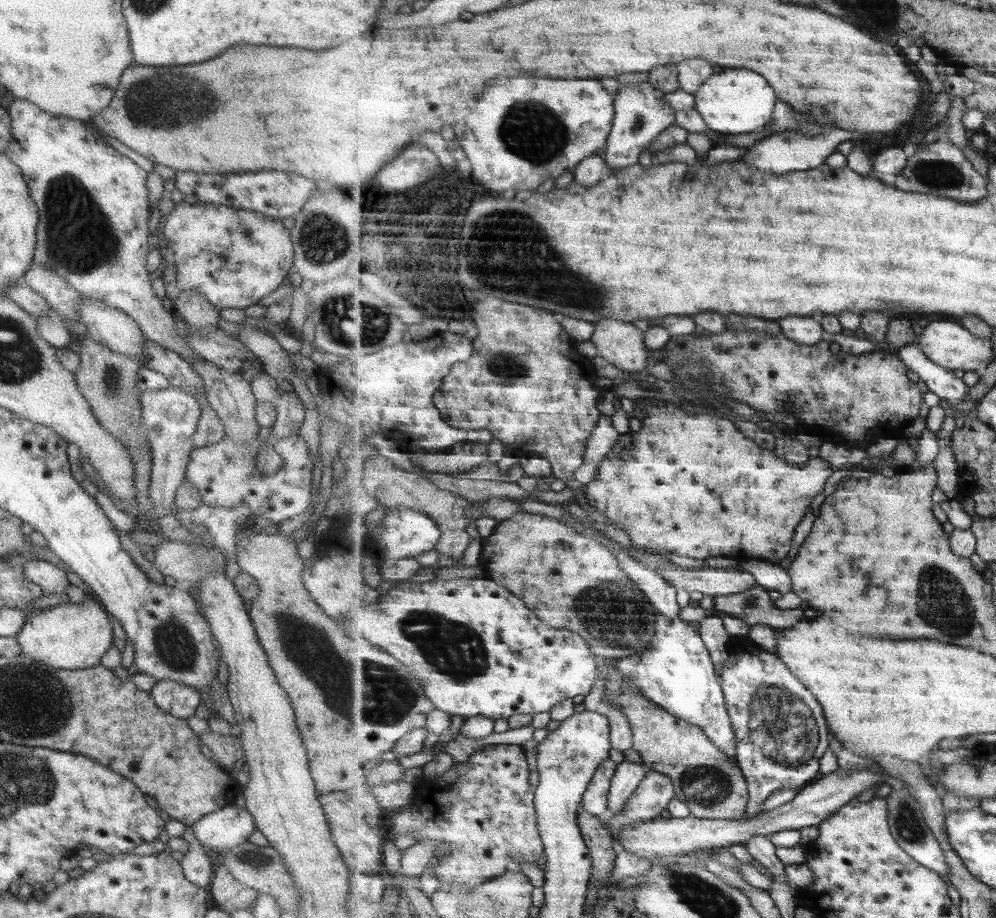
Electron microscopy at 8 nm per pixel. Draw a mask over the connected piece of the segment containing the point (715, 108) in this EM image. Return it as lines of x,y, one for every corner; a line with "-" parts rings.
720,70
703,86
703,89
695,95
696,108
707,120
708,126
716,132
724,134
748,134
751,132
763,131
774,120
777,109
778,94
770,86
770,82
754,72
754,70

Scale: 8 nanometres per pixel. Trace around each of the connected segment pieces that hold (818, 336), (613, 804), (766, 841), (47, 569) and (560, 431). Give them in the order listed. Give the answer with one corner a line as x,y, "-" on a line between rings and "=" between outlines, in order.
813,317
784,318
780,320
780,324
785,335
800,344
814,346
829,336
824,325
816,322
=
630,760
619,765
613,780
612,792
610,792
610,814
620,814
626,810
630,799
640,788
646,773
650,770
645,764
639,764
=
757,836
745,846
755,859
774,874
775,880
791,885
789,866
781,859
777,851
779,846
771,841
770,836
=
33,558
23,565
23,574
30,582
38,584
44,594
61,594
75,582
64,569
46,561
=
492,298
492,300
476,306
476,314
472,314
472,317
478,330
475,337
477,353
468,362
456,365
449,376
445,378
441,390
436,394
437,407
442,410
446,422
464,430
493,430
496,438
501,439
506,445
512,444
514,448
520,448
520,452
524,456
546,458
552,464
552,474
556,478
563,481
576,479
578,470
582,469
582,466
586,464
585,456
589,449
590,439
603,417
602,410
600,410
602,391
596,385
596,380
600,376
596,373
596,368
578,350
576,341
563,326
562,317
544,310
542,307
526,306
526,303
508,302
508,300
502,300
502,298

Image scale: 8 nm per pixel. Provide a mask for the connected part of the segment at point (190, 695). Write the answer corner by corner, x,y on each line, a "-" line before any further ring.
162,680
156,682
154,688
149,693
158,707
167,710
168,714
172,716
188,719
196,713
196,708
202,702
201,692
174,682
174,680

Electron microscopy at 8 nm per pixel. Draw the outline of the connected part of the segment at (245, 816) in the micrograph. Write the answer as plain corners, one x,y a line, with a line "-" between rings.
227,805
197,820
191,829
194,836
216,857
224,850
248,841
257,826
254,817
246,809

